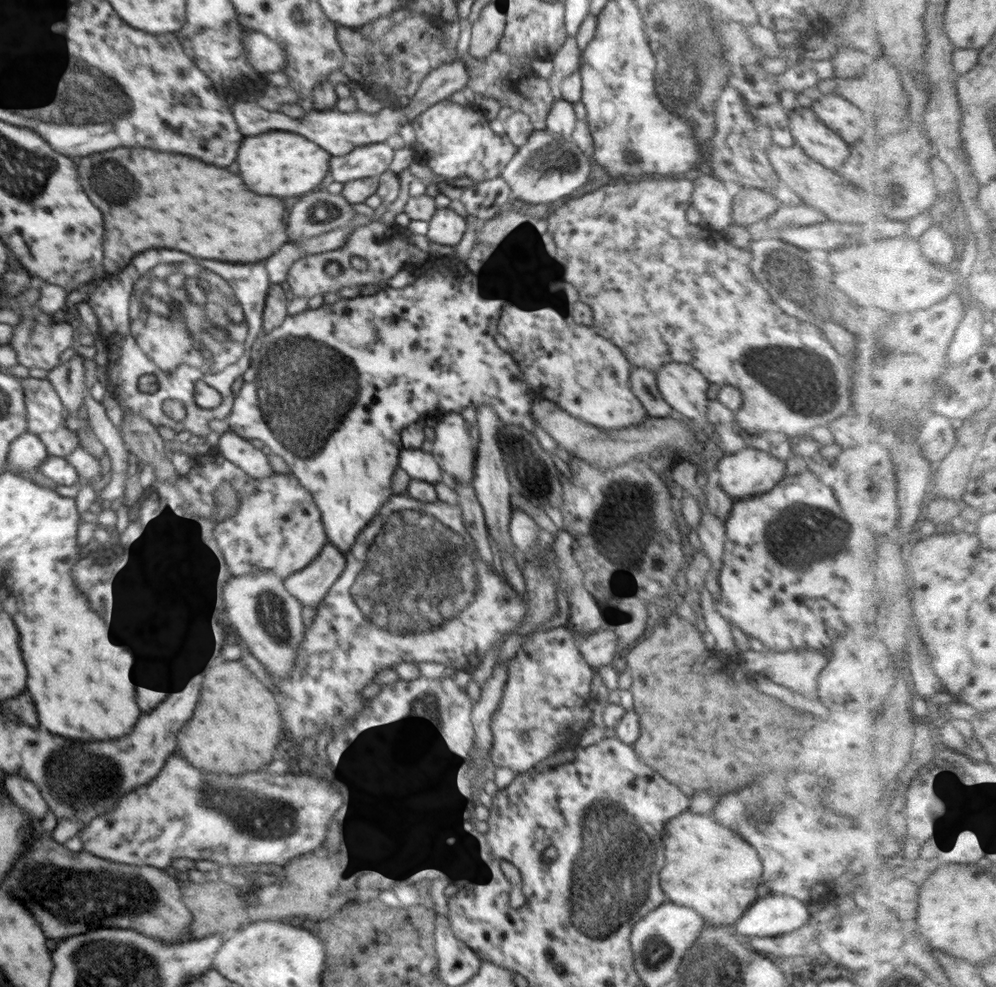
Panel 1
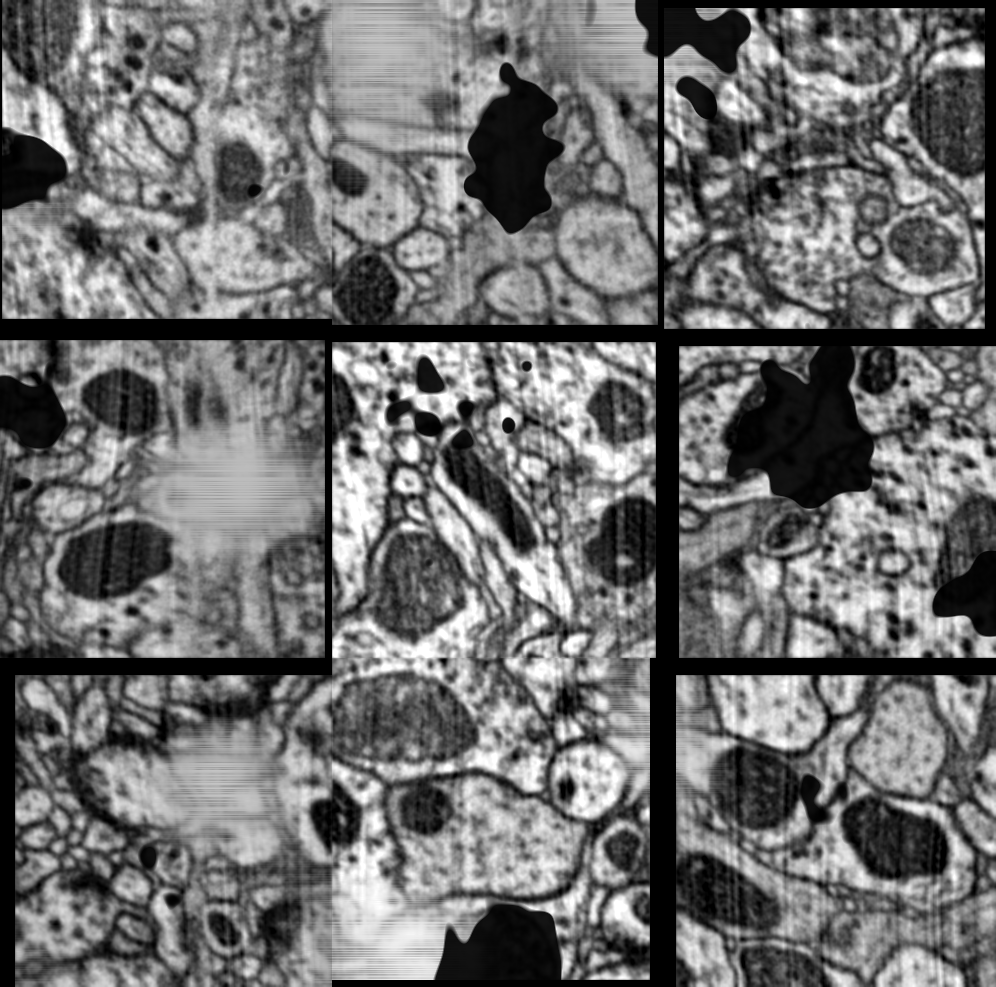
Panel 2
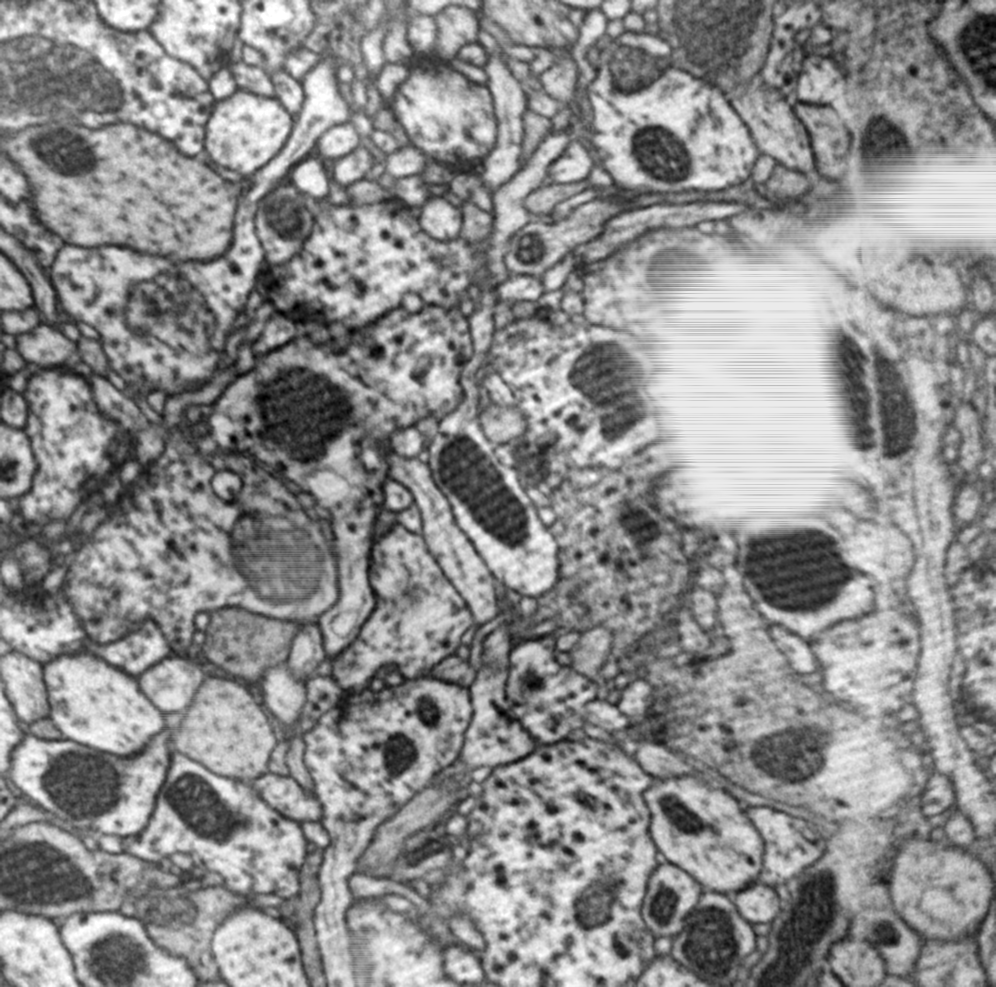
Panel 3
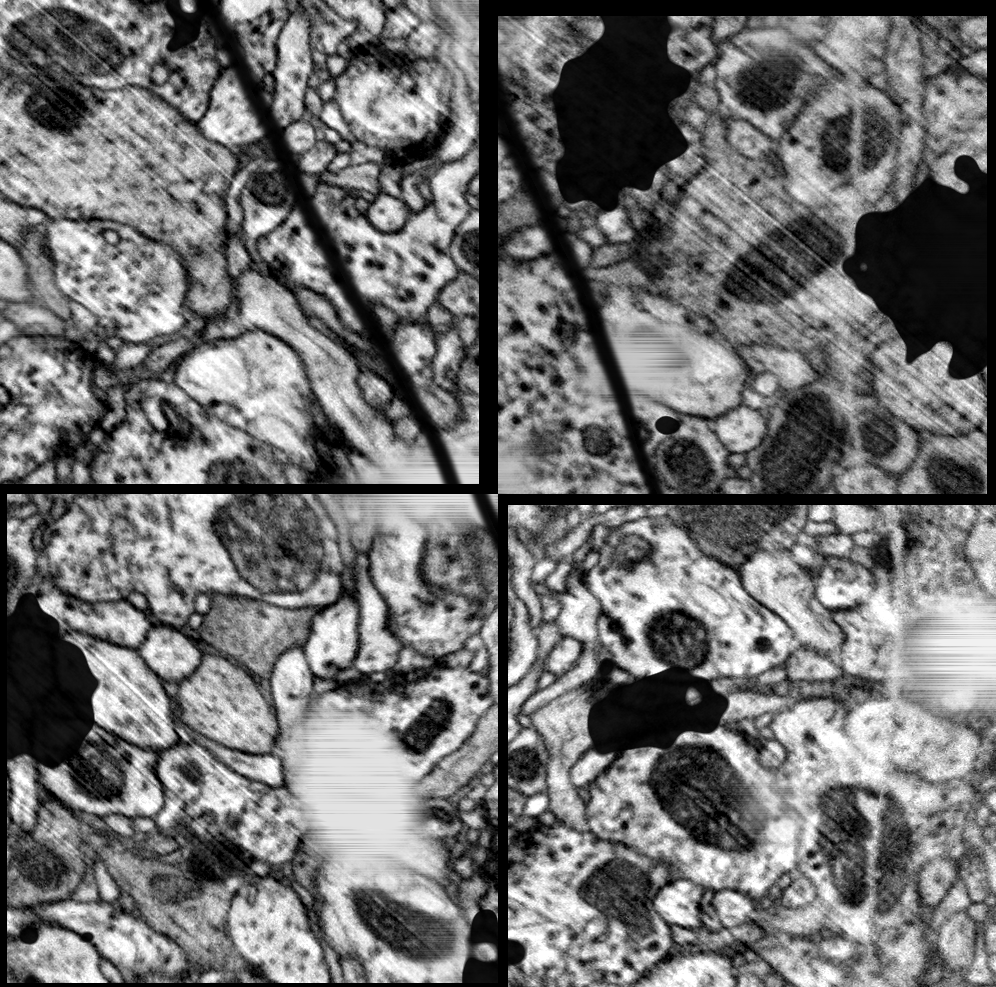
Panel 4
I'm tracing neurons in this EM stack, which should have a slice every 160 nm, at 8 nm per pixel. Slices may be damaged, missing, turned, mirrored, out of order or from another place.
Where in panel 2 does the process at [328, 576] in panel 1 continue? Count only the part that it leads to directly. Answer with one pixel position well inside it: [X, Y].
[956, 306]

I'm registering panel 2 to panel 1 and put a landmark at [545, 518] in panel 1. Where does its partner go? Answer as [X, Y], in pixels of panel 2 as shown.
[547, 538]

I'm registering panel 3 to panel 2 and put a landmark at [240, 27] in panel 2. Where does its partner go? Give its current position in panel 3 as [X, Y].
[880, 17]

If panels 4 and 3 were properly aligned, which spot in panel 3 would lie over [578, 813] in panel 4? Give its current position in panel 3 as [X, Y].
[572, 299]

